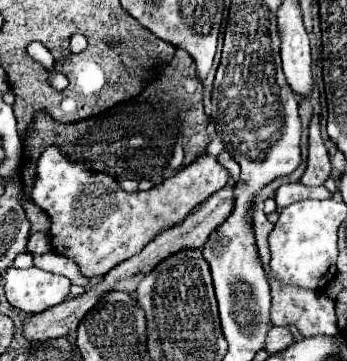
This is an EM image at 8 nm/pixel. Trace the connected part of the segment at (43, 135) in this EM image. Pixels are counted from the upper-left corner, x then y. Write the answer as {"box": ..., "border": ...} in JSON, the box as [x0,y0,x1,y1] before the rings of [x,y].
{"box":[21,48,211,190],"border":[[[179,48],[175,58],[163,68],[163,74],[149,82],[143,94],[115,106],[105,114],[75,124],[59,124],[47,114],[37,114],[29,130],[29,138],[23,144],[25,162],[21,162],[21,176],[25,190],[31,190],[37,158],[51,144],[61,148],[67,158],[81,158],[97,172],[109,172],[115,178],[145,178],[159,184],[173,176],[169,160],[173,156],[173,148],[179,144],[179,134],[181,140],[185,140],[185,162],[193,162],[197,156],[205,154],[209,144],[209,122],[211,120],[203,110],[203,84],[195,74],[195,62],[185,50]]]}

